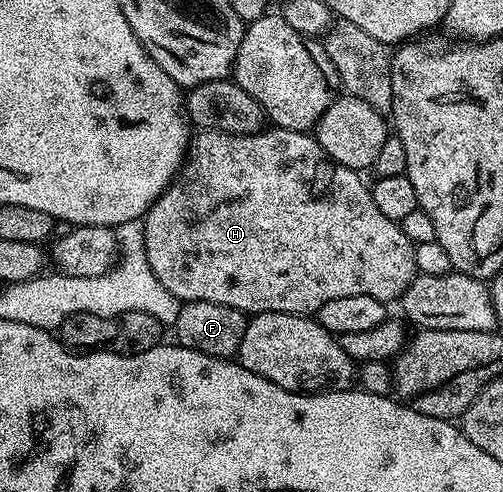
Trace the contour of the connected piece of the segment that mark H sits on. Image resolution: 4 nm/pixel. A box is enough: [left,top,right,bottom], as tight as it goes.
[145,128,419,316]

